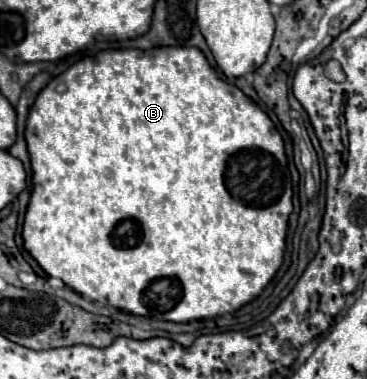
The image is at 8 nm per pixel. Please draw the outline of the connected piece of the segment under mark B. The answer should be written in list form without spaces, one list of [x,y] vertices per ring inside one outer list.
[[[156,47],[146,51],[112,49],[78,61],[38,93],[26,121],[26,143],[34,185],[22,227],[24,247],[50,277],[62,279],[70,289],[92,301],[132,315],[174,323],[210,319],[234,313],[256,299],[284,261],[286,227],[292,213],[294,191],[282,137],[272,119],[236,85],[222,81],[206,61],[204,53],[196,47]]]

